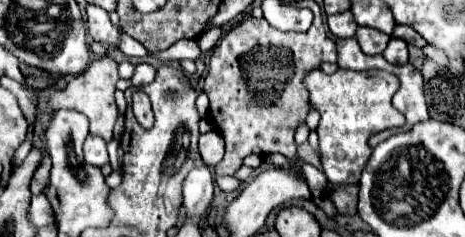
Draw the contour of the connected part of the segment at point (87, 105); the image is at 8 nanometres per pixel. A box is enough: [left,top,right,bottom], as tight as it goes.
[43,57,119,143]

